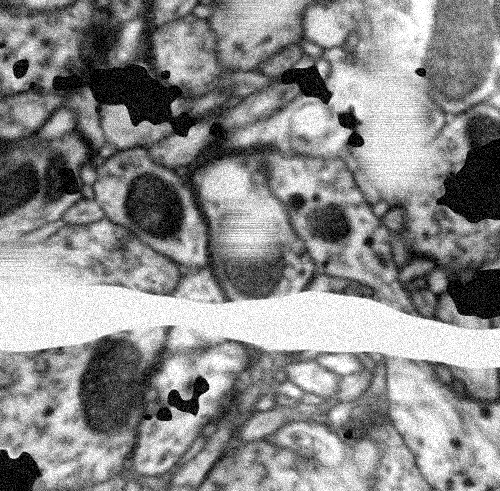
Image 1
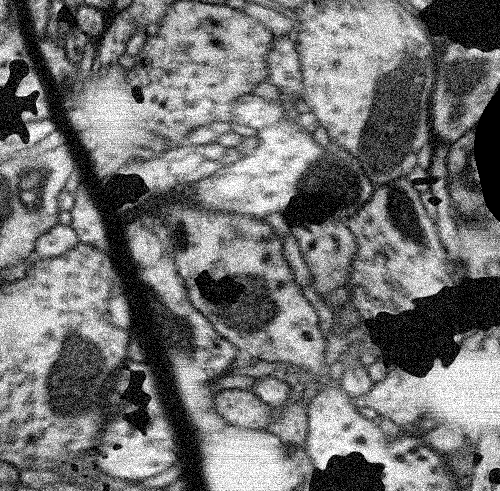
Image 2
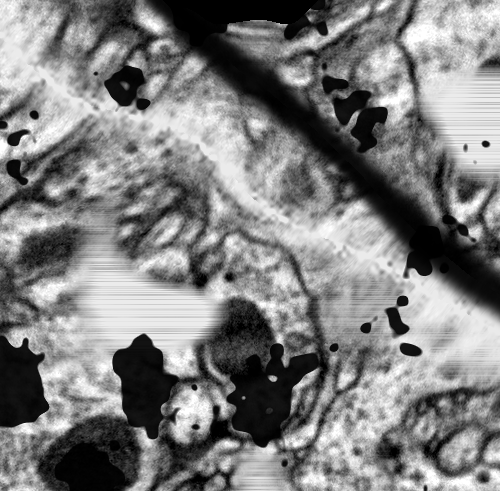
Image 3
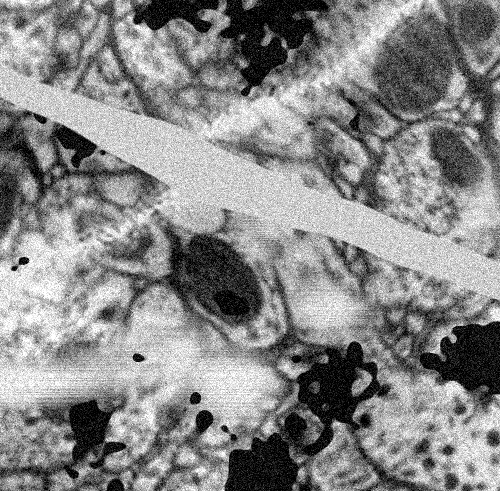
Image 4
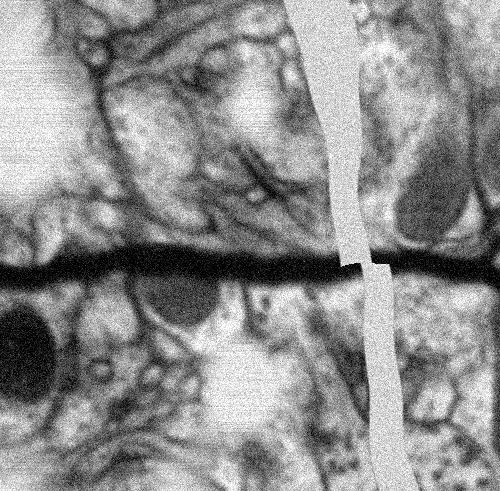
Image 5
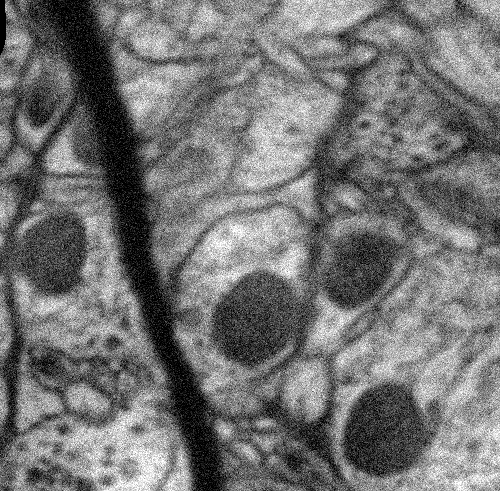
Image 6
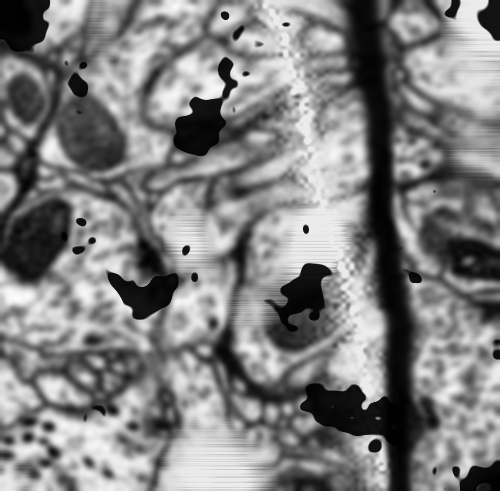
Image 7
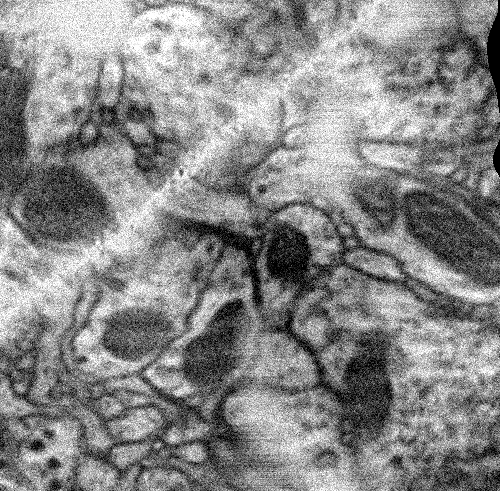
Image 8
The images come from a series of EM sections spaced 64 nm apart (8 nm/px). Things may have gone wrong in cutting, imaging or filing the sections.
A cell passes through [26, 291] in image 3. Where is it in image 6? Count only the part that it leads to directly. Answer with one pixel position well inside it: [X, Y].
[458, 235]

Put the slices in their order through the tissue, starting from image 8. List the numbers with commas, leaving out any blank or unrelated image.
8, 2, 1, 4, 5, 7, 6, 3

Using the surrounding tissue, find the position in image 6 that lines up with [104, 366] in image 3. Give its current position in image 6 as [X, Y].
[412, 321]

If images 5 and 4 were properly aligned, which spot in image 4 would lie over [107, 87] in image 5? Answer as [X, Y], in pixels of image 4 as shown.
[113, 24]

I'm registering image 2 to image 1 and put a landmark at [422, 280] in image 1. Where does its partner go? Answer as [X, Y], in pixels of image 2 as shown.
[361, 368]

